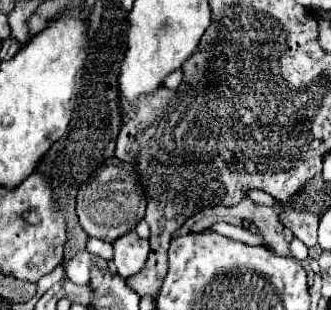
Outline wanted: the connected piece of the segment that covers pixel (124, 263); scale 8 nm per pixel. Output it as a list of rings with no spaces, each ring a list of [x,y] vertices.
[[[131,230],[113,242],[113,254],[117,274],[121,274],[121,278],[127,280],[145,266],[149,254],[149,240],[139,238],[137,232]]]

